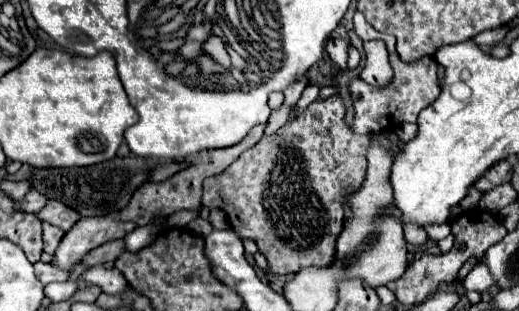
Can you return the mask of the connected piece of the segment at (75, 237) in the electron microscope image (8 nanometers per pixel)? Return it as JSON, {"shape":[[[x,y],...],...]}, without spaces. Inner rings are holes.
{"shape":[[[87,217],[79,219],[69,233],[65,233],[63,241],[59,243],[59,249],[55,253],[53,265],[61,269],[73,267],[85,253],[89,253],[93,247],[99,247],[105,241],[123,239],[129,231],[133,231],[135,223],[123,223],[107,217]]]}

